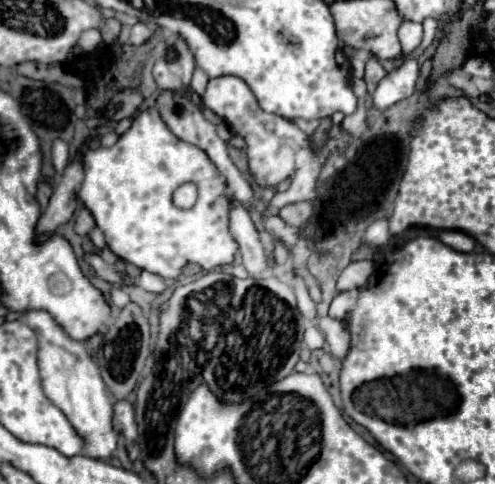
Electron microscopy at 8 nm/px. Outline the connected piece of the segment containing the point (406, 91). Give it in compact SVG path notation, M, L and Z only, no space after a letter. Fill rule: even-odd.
M406 58L402 66L392 70L388 78L384 78L374 92L374 108L386 110L392 104L410 98L418 80L418 62L414 58Z

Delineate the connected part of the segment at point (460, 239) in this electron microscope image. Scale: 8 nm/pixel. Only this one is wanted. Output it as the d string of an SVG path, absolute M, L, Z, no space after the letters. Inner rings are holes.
M440 232L440 240L458 252L472 252L476 240L464 232Z

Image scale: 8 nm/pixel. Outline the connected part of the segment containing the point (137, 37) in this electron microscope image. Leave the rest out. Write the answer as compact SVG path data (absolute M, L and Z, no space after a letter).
M136 22L134 26L132 26L132 34L130 34L130 44L144 44L148 38L152 36L152 32L150 32L150 28L144 24L144 22Z

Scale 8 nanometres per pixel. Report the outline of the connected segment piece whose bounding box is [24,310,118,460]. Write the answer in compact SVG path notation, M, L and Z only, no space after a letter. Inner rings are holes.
M28 310L24 314L24 320L38 338L38 360L44 394L64 412L78 436L84 440L84 454L98 460L110 460L116 450L118 434L112 426L112 398L104 388L98 366L90 360L84 344L68 340L60 324L56 324L56 320L48 316L48 312Z

